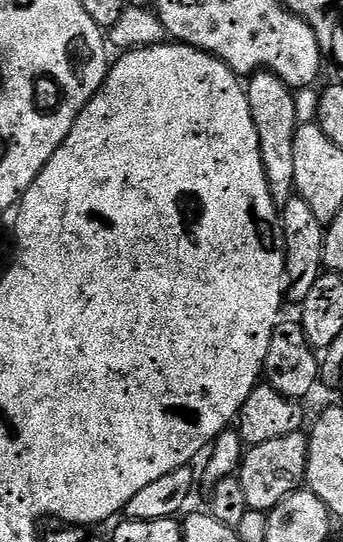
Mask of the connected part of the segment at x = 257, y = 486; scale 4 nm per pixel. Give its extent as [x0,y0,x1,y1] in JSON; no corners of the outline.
[238,430,308,513]

